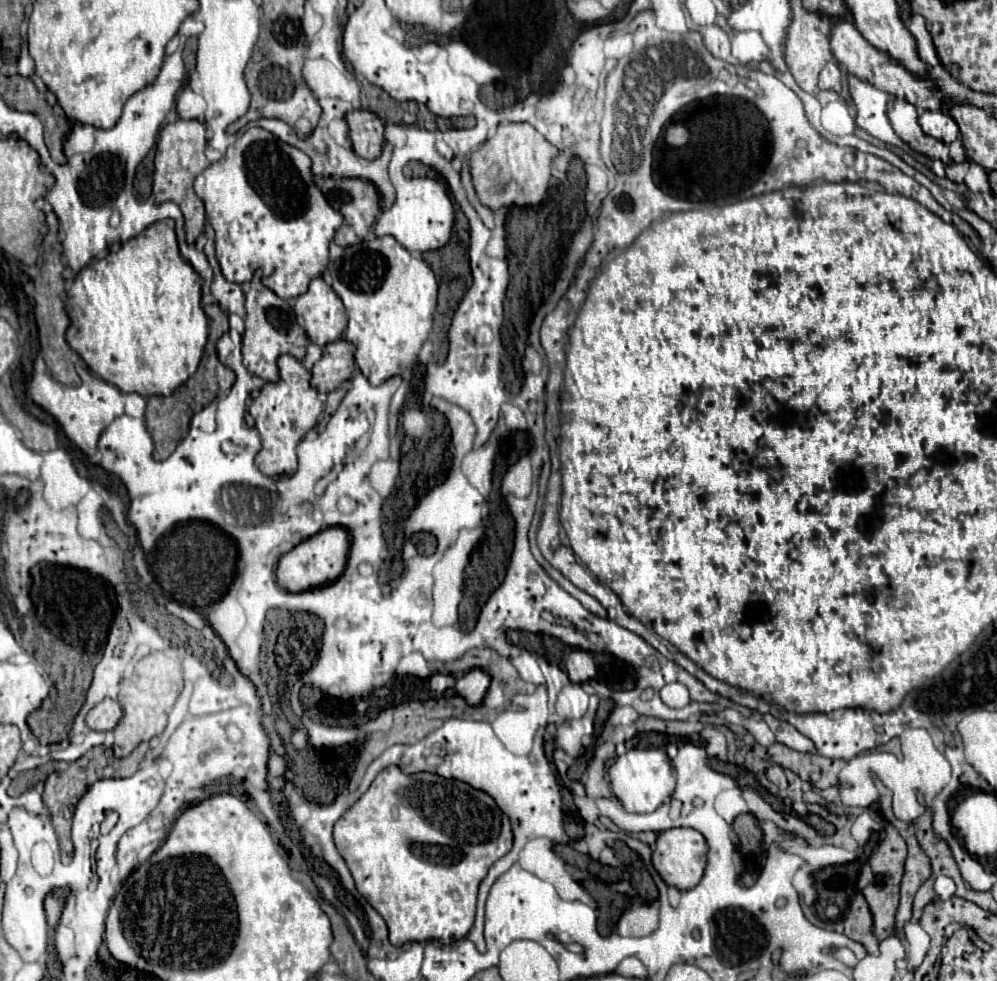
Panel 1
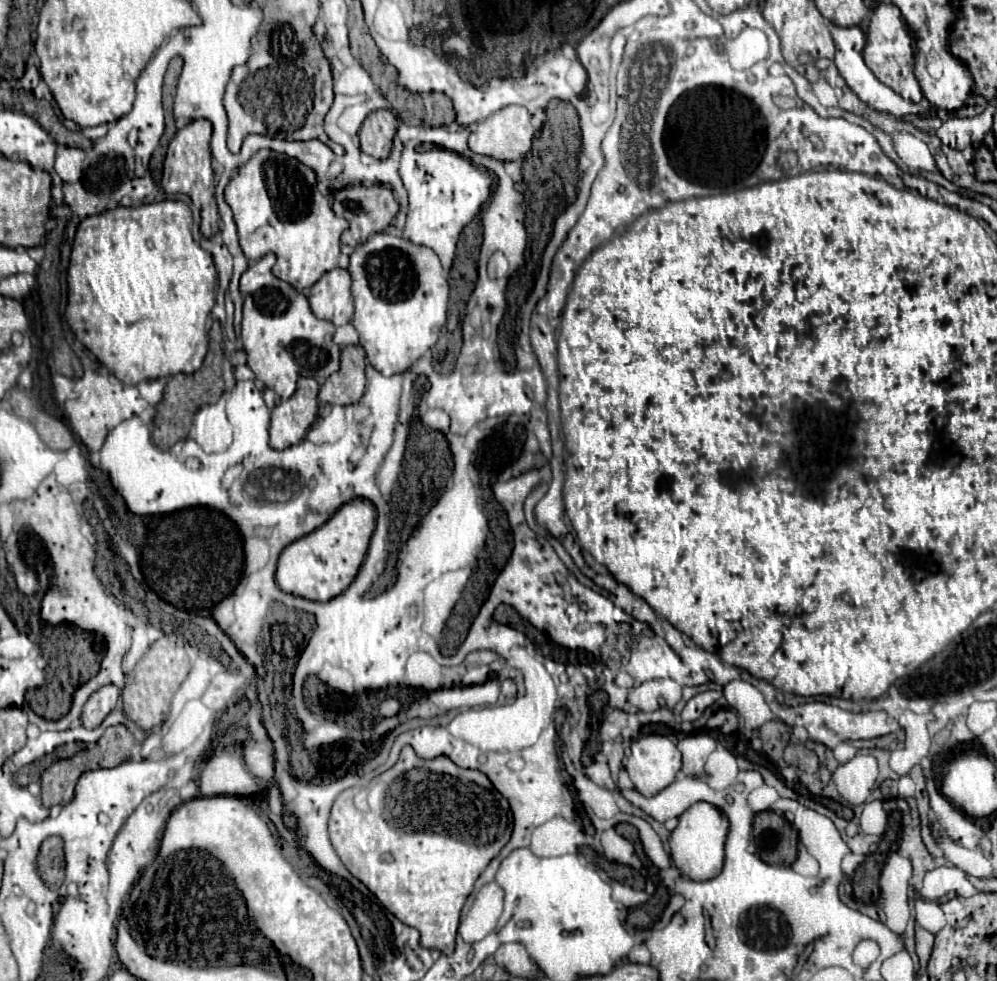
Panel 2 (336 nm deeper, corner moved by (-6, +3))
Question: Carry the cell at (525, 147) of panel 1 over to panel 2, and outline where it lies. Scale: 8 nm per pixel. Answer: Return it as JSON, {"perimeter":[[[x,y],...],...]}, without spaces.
{"perimeter":[[[507,105],[473,127],[469,135],[469,149],[473,153],[499,157],[499,161],[513,161],[513,159],[521,159],[527,151],[531,151],[533,135],[535,135],[535,127],[531,125],[531,113],[521,105]]]}

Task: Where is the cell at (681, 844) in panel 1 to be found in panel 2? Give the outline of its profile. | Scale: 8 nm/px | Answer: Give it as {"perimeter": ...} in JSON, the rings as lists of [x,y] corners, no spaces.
{"perimeter":[[[705,801],[691,805],[679,817],[679,825],[671,831],[671,837],[669,837],[671,859],[675,867],[693,881],[709,881],[717,877],[723,869],[727,833],[729,833],[729,821],[715,805],[705,803]]]}

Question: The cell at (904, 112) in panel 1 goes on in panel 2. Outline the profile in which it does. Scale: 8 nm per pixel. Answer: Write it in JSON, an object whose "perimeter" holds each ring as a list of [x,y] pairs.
{"perimeter":[[[879,3],[877,9],[871,13],[865,39],[867,41],[861,53],[863,53],[867,67],[875,73],[875,77],[879,77],[879,81],[883,81],[885,85],[891,85],[891,89],[895,89],[895,93],[899,93],[903,99],[921,101],[923,93],[913,73],[913,61],[915,61],[913,47],[911,47],[913,41],[911,41],[907,25],[901,19],[901,11],[891,3]]]}

